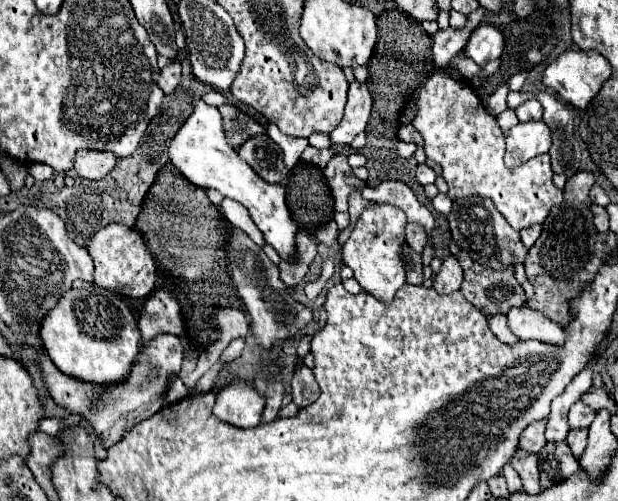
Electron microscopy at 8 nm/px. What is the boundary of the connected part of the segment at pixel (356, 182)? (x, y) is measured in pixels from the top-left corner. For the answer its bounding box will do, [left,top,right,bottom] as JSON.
[325,154,367,212]

